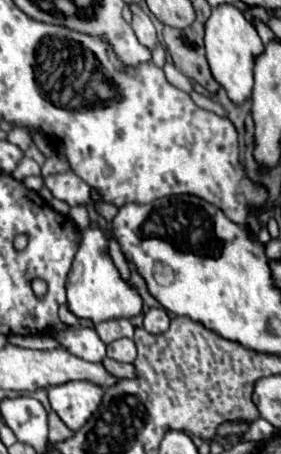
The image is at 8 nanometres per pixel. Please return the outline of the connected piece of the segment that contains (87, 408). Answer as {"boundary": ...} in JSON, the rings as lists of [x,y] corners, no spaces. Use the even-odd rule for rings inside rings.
{"boundary":[[[68,381],[48,387],[48,397],[52,409],[60,415],[60,419],[72,431],[78,431],[98,409],[102,391],[104,389],[100,385],[90,381]]]}

